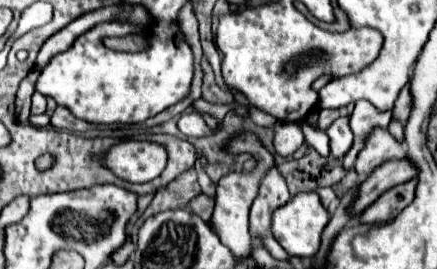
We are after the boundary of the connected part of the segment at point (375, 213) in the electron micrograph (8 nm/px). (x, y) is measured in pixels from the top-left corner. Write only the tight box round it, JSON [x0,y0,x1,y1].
[359,180,415,224]

